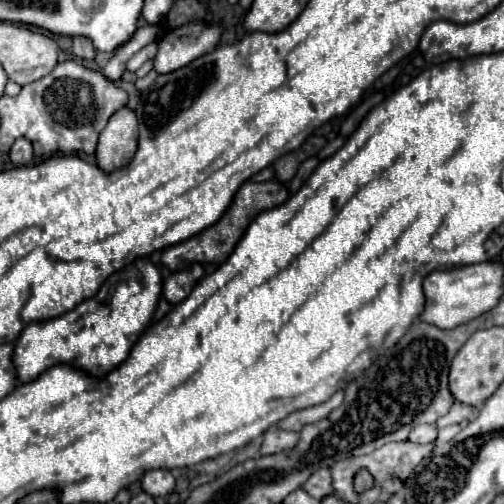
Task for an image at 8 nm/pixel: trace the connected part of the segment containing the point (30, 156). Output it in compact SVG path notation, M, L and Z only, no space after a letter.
M18 139L12 149L10 149L10 161L18 167L26 167L34 163L34 153L32 153L32 145L26 139Z

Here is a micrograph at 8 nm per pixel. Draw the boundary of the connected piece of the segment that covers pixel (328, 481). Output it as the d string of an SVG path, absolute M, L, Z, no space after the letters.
M318 469L316 473L310 475L310 479L302 485L302 489L314 497L314 499L322 499L326 495L332 495L334 493L334 487L332 487L332 477L330 477L330 469Z

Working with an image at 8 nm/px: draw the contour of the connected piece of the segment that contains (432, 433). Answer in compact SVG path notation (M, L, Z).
M418 425L412 433L410 433L410 437L408 437L408 441L414 441L414 443L420 443L420 445L426 445L426 443L430 443L430 441L434 441L436 439L436 427L434 425Z

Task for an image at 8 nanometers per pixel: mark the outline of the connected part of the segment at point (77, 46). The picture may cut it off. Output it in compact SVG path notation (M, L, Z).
M74 37L72 49L74 49L74 55L78 55L82 59L94 59L94 55L96 55L96 49L88 37Z

